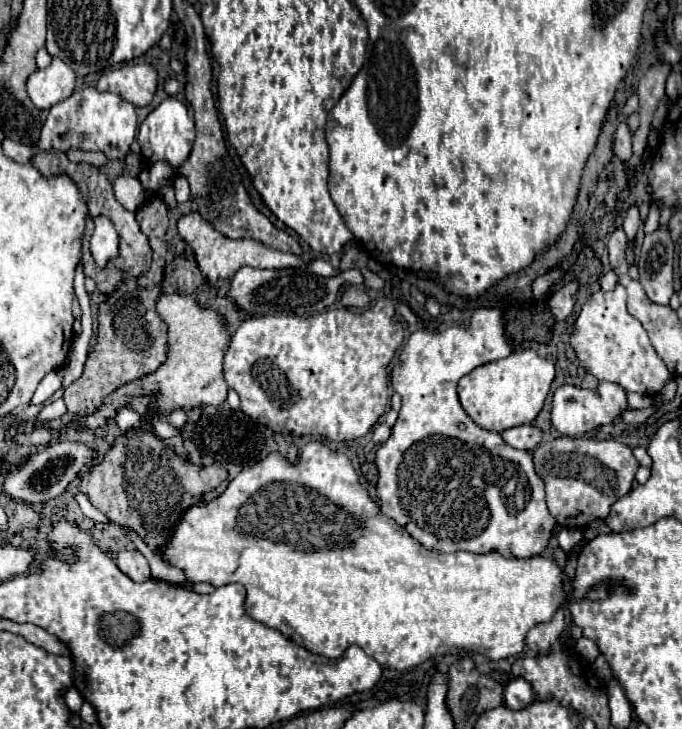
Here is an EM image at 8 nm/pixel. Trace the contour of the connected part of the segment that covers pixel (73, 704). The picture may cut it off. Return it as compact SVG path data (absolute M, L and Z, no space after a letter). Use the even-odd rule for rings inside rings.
M70 687L68 689L68 693L66 693L66 705L74 711L74 713L78 713L80 711L80 707L82 707L82 703L84 703L84 699L80 697L80 693L74 689L74 687Z

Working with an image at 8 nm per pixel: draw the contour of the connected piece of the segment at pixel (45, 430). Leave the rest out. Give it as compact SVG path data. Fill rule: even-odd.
M42 425L42 427L36 427L32 433L18 433L18 435L14 435L12 443L18 443L18 445L46 445L56 435L60 435L56 429L52 429L48 425Z

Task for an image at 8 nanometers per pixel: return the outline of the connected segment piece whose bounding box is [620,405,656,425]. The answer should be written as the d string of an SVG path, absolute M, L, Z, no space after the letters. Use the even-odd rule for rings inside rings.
M652 405L652 407L648 407L648 409L640 409L640 411L624 411L620 417L626 421L626 423L632 423L632 425L642 425L652 413L654 413L654 409L656 409L656 405Z

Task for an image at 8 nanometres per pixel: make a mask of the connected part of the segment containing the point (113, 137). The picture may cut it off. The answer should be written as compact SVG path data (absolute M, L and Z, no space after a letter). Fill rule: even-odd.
M86 87L84 91L74 91L68 99L56 103L42 129L40 129L40 139L33 145L17 143L5 138L2 142L2 149L7 157L19 162L27 163L32 155L38 151L50 151L52 147L58 151L68 151L68 149L88 149L88 151L102 151L106 153L108 159L118 159L124 157L136 137L136 111L134 105L126 99L122 99L116 93L100 93L96 87Z

